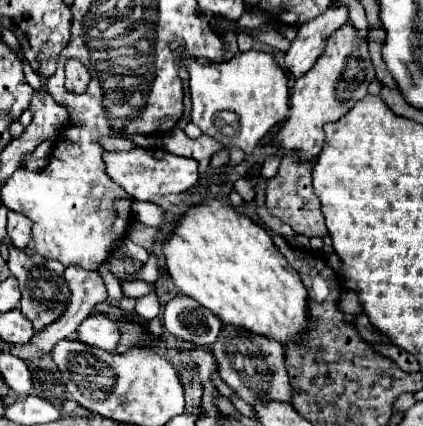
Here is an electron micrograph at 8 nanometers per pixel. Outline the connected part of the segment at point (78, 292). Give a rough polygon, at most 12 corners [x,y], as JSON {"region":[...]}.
{"region":[[69,266],[71,300],[57,324],[31,338],[49,354],[59,340],[73,338],[91,308],[105,302],[97,270]]}

